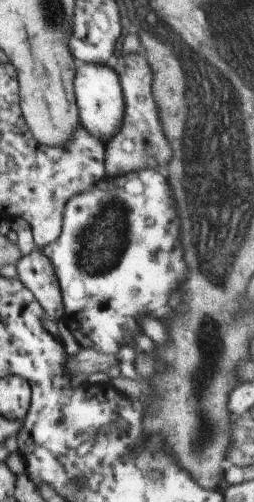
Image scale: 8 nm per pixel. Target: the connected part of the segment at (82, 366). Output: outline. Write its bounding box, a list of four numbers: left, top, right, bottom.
[65,348,119,378]

